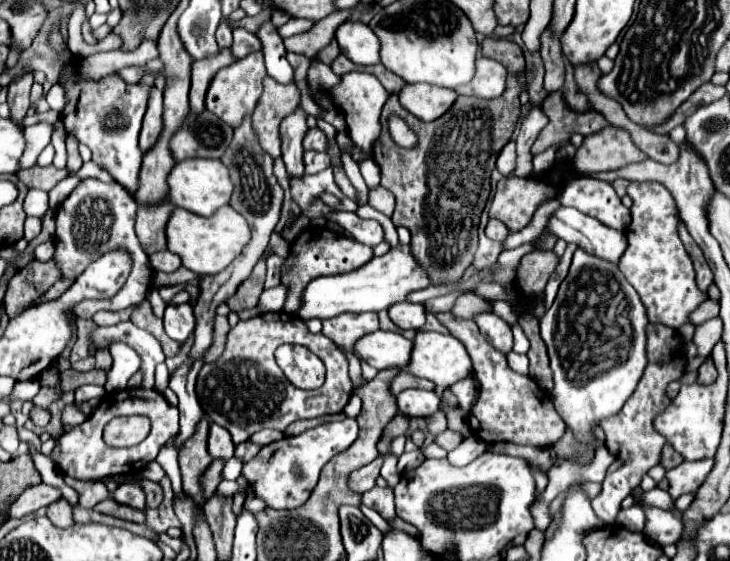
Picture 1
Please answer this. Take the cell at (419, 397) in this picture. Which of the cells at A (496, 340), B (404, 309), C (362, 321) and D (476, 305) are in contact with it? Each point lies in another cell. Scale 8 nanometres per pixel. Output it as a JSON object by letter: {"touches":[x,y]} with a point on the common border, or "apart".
{"A":"apart","B":"apart","C":"apart","D":"apart"}

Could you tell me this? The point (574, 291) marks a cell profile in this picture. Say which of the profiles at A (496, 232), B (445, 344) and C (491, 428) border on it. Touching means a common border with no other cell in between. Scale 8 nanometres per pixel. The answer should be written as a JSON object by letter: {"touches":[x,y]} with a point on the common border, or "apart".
{"A":"apart","B":"apart","C":{"touches":[556,410]}}

